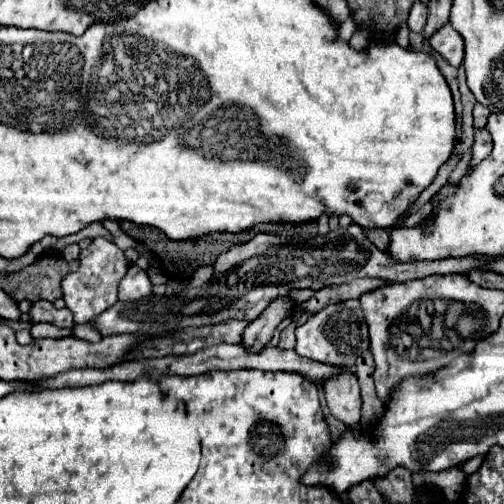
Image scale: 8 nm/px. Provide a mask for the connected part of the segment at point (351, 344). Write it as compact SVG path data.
M342 301L324 307L314 313L304 325L296 327L296 353L300 357L336 365L336 367L352 367L358 355L370 347L368 341L368 325L364 321L360 301Z

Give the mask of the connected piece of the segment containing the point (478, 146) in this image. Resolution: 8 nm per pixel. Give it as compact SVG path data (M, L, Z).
M486 129L476 131L476 139L474 139L474 145L472 145L472 161L470 161L470 169L472 169L474 165L478 165L482 159L486 159L490 151L492 151L492 139L490 139L490 133L488 133Z

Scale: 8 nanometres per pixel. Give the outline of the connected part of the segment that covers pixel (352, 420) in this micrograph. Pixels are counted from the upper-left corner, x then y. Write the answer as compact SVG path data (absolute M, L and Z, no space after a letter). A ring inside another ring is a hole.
M346 369L336 377L322 381L326 405L330 413L346 425L358 425L360 421L360 387L356 375Z

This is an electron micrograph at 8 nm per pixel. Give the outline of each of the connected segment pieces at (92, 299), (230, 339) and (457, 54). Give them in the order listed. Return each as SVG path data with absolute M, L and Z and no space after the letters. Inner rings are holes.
M104 237L92 239L90 247L80 251L78 261L80 267L62 279L62 289L64 289L66 307L74 315L74 323L88 323L118 301L118 283L120 277L124 277L128 271L128 261L122 249L118 249L112 241Z
M230 319L230 321L224 321L224 343L240 343L242 341L242 333L246 329L250 321L238 321L238 319Z
M444 25L440 27L432 37L430 37L430 45L434 51L438 51L450 65L460 67L462 57L464 57L464 41L462 37L456 33L456 29L452 29L452 25Z

